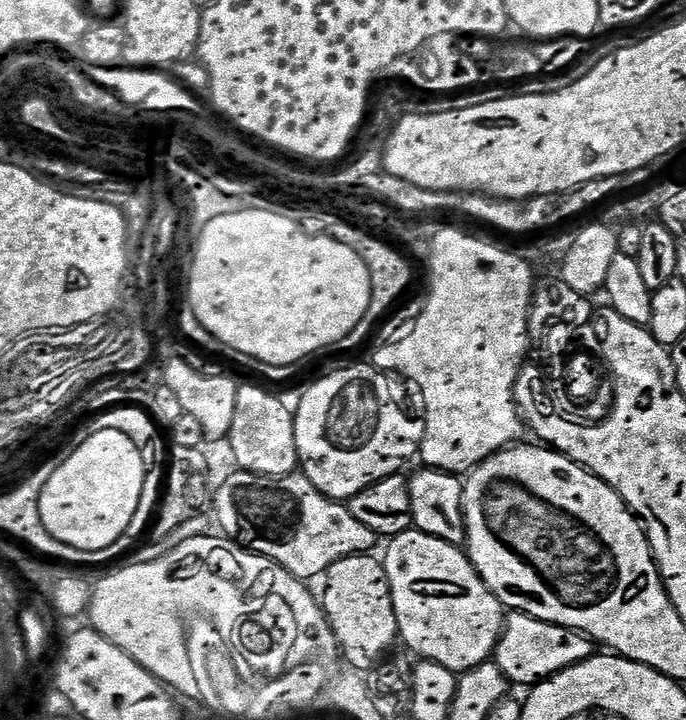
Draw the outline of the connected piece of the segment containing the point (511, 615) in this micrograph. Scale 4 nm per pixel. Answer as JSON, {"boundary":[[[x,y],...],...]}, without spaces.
{"boundary":[[[509,611],[504,621],[504,631],[496,643],[494,662],[513,685],[532,686],[564,668],[573,668],[575,664],[582,663],[586,658],[584,644],[586,645],[585,637],[573,632],[571,628],[542,622],[538,618],[527,616],[525,612]]]}

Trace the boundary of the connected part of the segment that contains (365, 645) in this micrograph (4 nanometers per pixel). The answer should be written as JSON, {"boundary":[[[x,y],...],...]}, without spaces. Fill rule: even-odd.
{"boundary":[[[361,554],[342,558],[328,568],[322,580],[322,607],[328,625],[332,627],[339,647],[348,648],[348,660],[356,670],[371,669],[381,659],[379,656],[398,640],[394,602],[386,570],[383,563],[374,557],[372,554]]]}

